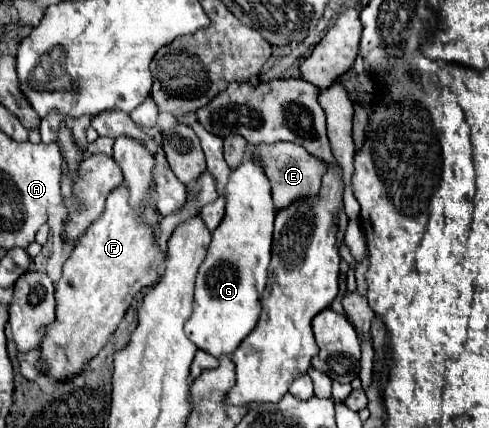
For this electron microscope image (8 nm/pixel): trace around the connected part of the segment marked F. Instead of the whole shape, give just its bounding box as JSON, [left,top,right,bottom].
[41,185,165,379]

